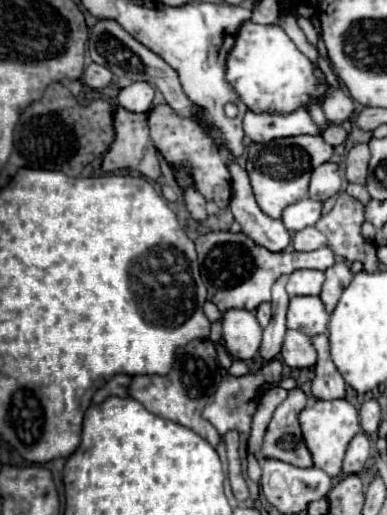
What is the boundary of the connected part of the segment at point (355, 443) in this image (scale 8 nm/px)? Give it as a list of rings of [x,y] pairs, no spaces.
[[[359,432],[351,442],[349,442],[349,448],[345,452],[345,460],[343,460],[343,474],[349,476],[349,474],[359,474],[363,468],[365,468],[365,462],[371,454],[371,444],[369,444],[369,438]]]

